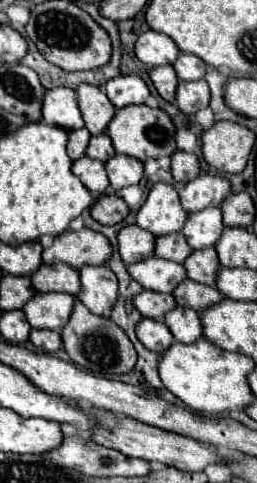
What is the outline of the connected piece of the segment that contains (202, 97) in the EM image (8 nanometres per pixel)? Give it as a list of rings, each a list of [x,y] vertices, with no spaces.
[[[181,80],[177,84],[177,92],[175,92],[175,102],[177,108],[183,114],[195,114],[201,108],[209,106],[209,86],[205,80],[193,80],[193,82],[185,82]]]

